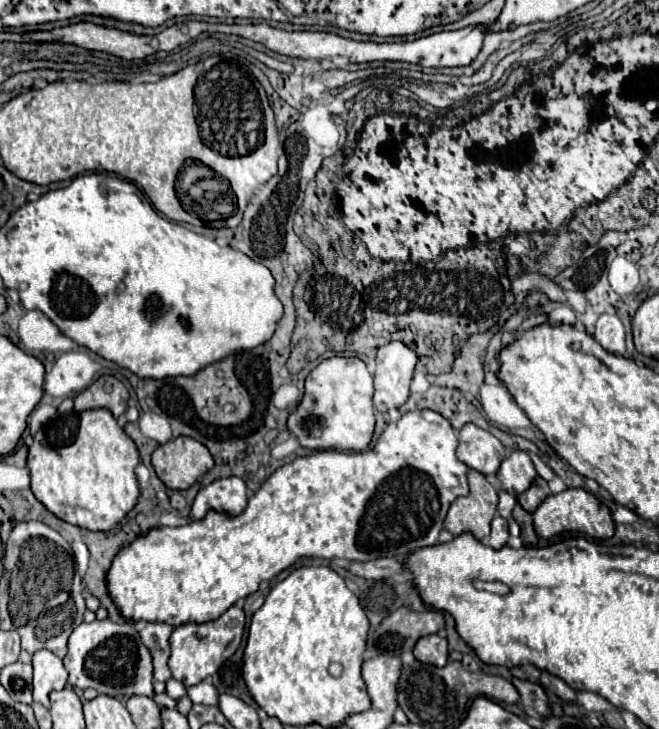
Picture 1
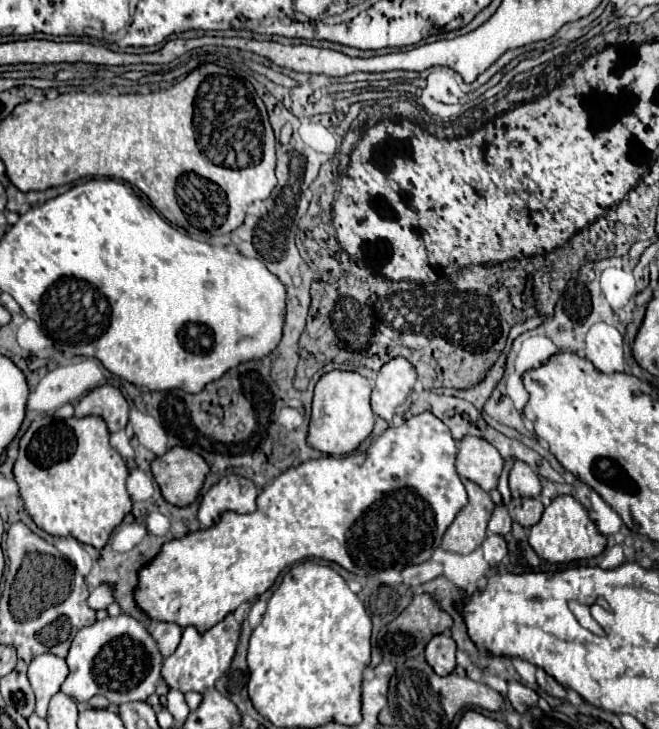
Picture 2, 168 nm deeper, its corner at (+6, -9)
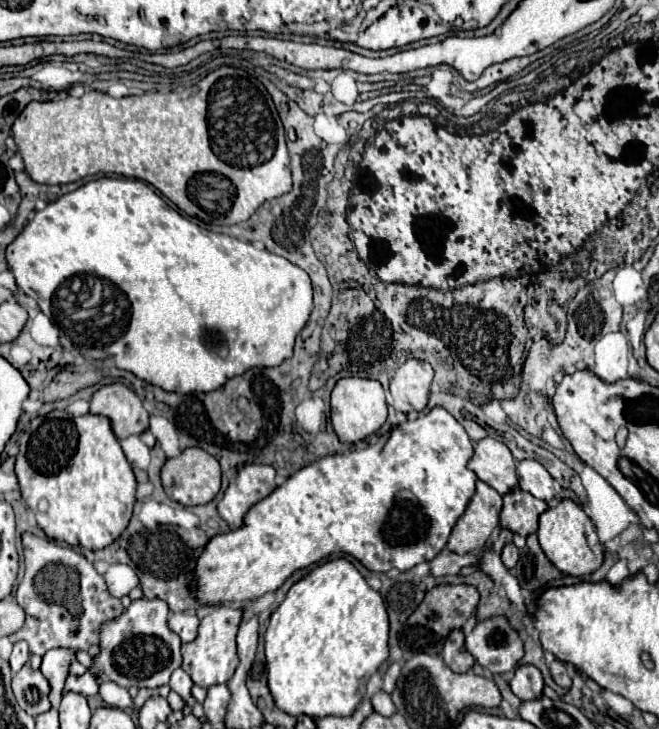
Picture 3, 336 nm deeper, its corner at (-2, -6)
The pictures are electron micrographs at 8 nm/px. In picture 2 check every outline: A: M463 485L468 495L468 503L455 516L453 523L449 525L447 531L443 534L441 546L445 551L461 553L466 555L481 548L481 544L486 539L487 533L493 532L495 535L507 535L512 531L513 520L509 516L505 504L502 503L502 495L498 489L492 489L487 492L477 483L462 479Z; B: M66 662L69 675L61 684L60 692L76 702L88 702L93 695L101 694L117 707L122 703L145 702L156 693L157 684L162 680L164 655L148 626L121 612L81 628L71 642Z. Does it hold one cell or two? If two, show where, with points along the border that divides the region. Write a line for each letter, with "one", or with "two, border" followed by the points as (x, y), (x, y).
A: two, border (490, 492), (490, 498), (495, 506), (487, 523), (489, 531)
B: one

